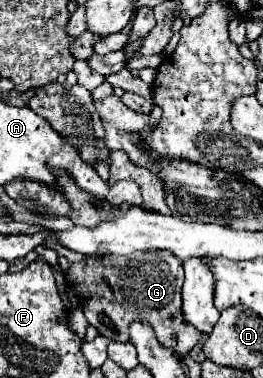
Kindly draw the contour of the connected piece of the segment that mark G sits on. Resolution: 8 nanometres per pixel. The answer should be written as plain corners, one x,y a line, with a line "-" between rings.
149,250
129,256
85,256
83,262
69,266
65,280
77,294
87,322
109,340
129,342
131,322
151,324
157,340
177,354
189,354
201,340
199,330
181,322
183,262
169,250

